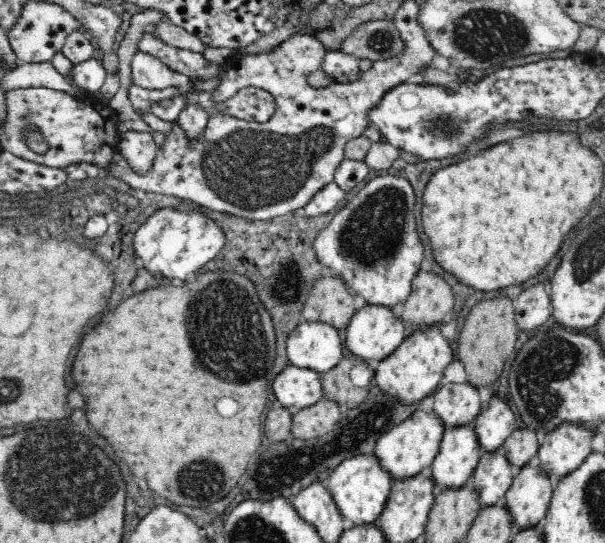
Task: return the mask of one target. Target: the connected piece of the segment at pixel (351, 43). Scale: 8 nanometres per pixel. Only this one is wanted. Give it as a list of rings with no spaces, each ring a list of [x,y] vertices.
[[[370,21],[357,26],[340,44],[339,51],[357,59],[389,60],[402,54],[404,44],[395,21]]]

